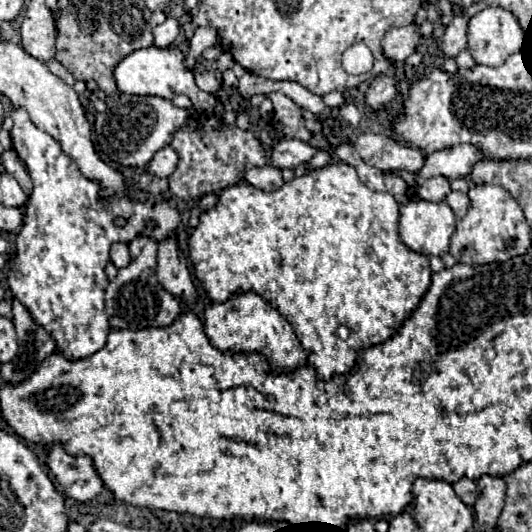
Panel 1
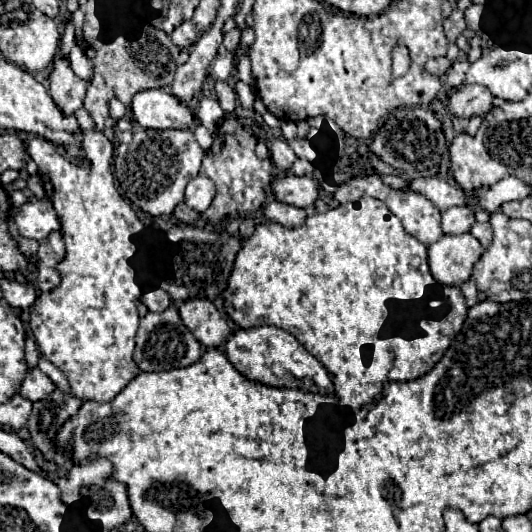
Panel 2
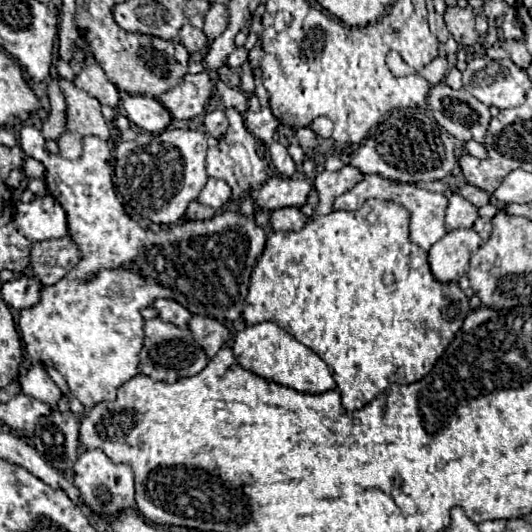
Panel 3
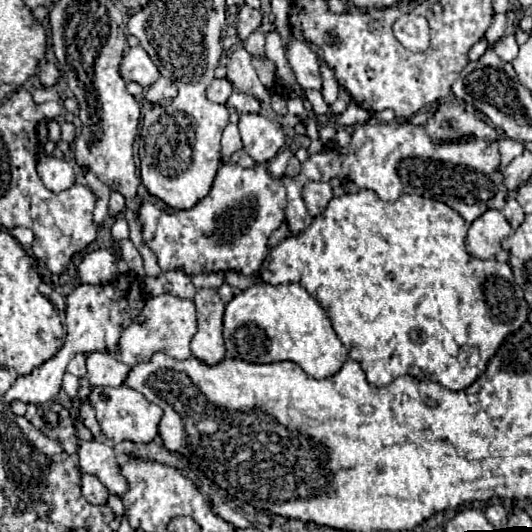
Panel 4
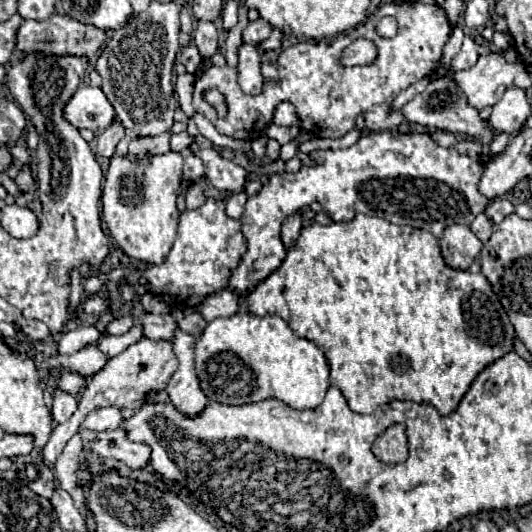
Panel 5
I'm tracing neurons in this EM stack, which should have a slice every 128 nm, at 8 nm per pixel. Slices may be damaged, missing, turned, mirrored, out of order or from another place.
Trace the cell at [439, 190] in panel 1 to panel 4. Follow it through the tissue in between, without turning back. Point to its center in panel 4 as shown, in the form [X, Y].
[518, 172]

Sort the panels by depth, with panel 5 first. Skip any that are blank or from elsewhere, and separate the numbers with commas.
5, 4, 3, 2, 1

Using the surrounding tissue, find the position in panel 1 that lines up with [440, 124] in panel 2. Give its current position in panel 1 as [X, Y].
[414, 89]

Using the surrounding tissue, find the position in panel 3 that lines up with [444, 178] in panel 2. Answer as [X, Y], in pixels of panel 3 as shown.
[446, 178]

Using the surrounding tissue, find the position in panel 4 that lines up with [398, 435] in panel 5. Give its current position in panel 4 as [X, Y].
[414, 414]

